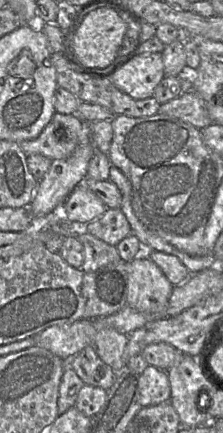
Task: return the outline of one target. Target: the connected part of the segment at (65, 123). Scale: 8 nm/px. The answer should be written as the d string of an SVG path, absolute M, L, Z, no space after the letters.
M55 112L51 122L40 135L19 143L27 156L40 154L52 160L65 159L72 155L81 142L87 142L90 124L77 114Z

